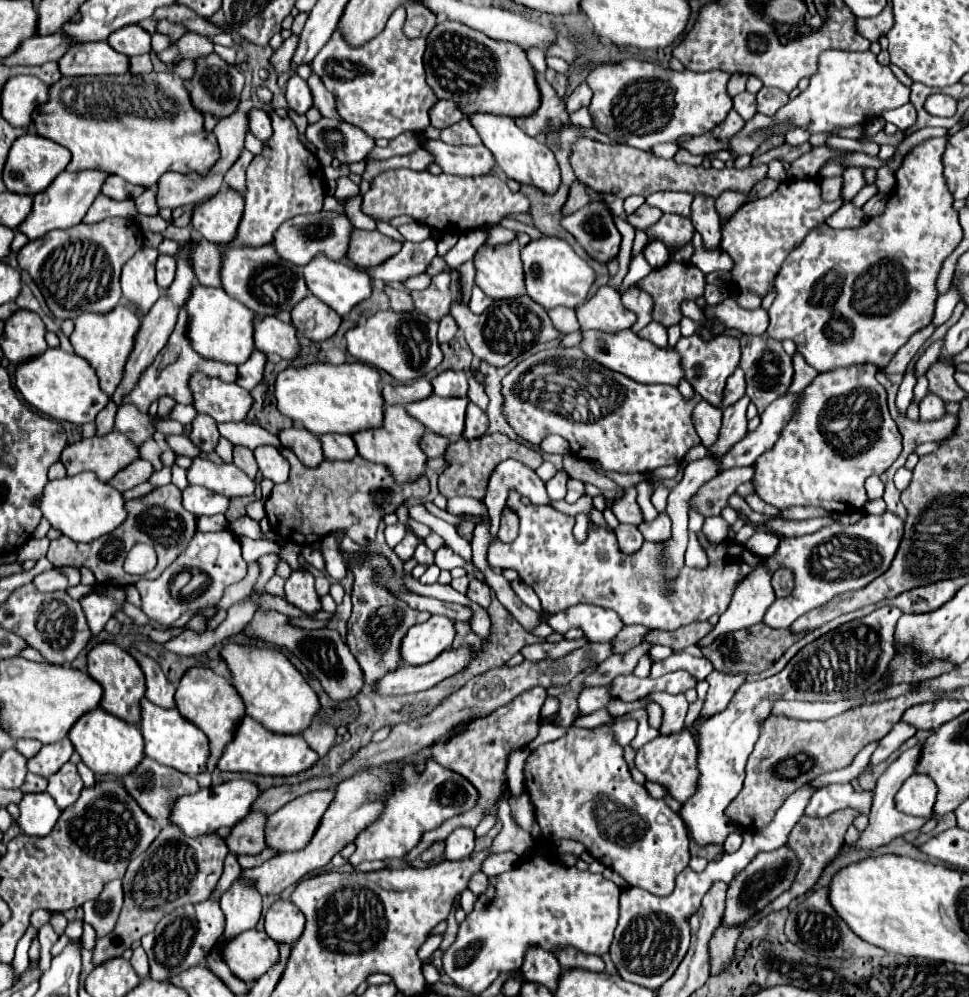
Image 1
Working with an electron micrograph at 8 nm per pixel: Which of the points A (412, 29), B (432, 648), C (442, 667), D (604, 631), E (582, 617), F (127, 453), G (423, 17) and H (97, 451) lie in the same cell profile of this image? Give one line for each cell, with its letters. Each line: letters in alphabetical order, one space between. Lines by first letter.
A G
B
C
D E
F H

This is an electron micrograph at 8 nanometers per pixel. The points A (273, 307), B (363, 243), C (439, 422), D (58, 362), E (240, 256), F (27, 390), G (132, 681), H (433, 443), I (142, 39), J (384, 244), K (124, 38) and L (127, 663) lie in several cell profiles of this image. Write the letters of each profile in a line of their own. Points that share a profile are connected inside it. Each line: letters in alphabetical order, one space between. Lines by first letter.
A E
B J
C
D F
G L
H
I K

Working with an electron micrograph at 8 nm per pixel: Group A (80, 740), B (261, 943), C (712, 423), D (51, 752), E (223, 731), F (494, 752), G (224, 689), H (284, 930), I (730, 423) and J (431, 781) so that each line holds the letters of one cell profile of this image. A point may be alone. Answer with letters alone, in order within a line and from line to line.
A
B
C
D
E G
F
H
I
J

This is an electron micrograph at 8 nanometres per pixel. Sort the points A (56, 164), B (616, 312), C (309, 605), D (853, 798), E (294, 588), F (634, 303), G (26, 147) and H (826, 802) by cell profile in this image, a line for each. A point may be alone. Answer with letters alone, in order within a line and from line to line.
A G
B
C E
D H
F

